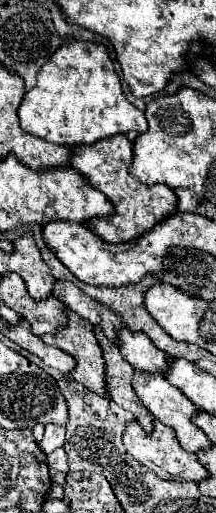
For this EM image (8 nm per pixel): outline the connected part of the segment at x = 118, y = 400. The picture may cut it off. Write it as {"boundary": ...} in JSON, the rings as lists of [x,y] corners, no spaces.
{"boundary":[[[99,330],[95,332],[97,340],[103,348],[103,358],[105,358],[105,376],[107,376],[107,392],[111,396],[111,400],[115,400],[115,404],[119,404],[121,408],[129,410],[135,414],[135,420],[147,430],[153,430],[153,416],[151,412],[143,406],[143,402],[137,398],[133,386],[131,386],[131,378],[135,374],[135,368],[121,356],[119,346],[111,340],[105,338],[105,334]]]}

